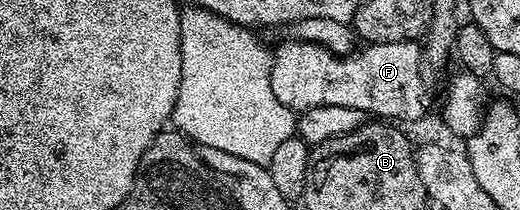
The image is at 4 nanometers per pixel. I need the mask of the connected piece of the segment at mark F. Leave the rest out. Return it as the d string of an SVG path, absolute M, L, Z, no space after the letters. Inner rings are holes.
M287 39L287 43L273 48L270 80L272 93L276 93L276 101L280 101L280 105L284 105L289 111L301 113L320 105L344 105L348 109L360 109L367 116L377 117L382 121L402 121L398 119L418 119L430 107L430 91L426 88L425 77L422 76L424 51L417 42L369 44L362 47L362 52L359 50L344 56L333 55L328 49L303 39Z

